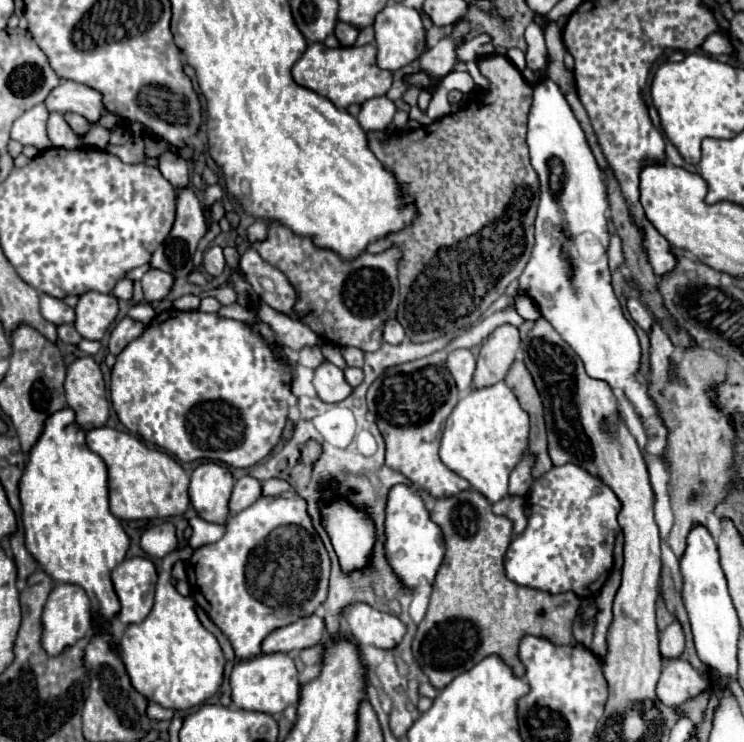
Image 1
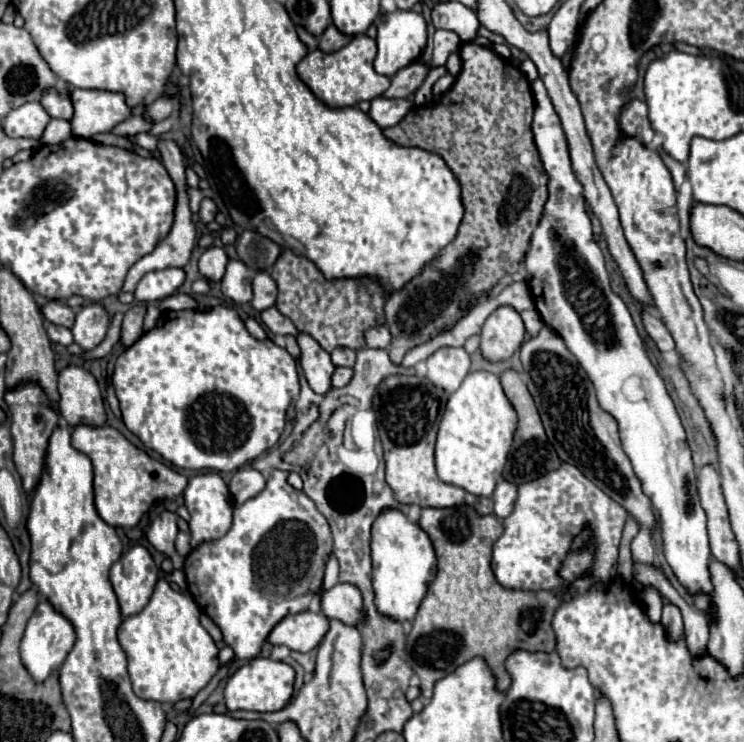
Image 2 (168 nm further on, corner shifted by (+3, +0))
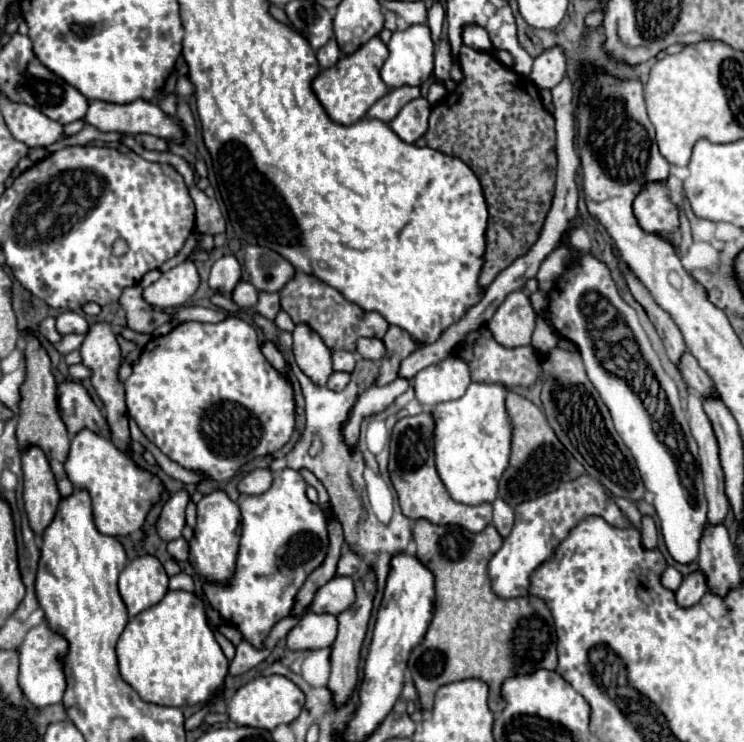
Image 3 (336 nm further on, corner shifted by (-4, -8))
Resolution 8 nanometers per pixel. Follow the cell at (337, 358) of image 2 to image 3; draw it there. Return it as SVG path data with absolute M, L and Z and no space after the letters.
M336 350L332 352L332 368L334 372L352 372L354 370L354 354L346 350Z

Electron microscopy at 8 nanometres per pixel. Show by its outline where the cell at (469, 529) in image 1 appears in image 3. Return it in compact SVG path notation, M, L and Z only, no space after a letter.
M416 520L412 536L418 546L416 558L434 574L436 588L434 618L422 644L412 650L408 660L420 706L432 710L434 694L444 684L478 678L490 688L490 710L500 714L504 710L500 688L506 678L536 672L540 668L556 668L552 614L536 596L502 600L492 592L488 562L502 544L502 536L492 524L478 534L472 534L460 526L438 526L428 520Z

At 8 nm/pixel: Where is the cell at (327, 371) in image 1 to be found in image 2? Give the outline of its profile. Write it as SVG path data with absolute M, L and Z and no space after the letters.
M299 334L297 342L301 348L299 364L305 372L305 378L311 386L311 390L315 394L327 394L333 388L331 376L335 372L331 356L309 334Z

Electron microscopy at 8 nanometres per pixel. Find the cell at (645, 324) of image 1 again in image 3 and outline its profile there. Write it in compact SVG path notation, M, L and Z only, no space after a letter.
M686 352L680 360L680 372L684 376L684 380L688 382L688 386L702 398L718 398L718 392L714 388L714 382L710 380L710 376L698 366L696 358Z

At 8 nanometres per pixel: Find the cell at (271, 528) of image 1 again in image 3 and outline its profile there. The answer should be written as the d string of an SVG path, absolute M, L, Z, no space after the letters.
M284 468L274 474L272 486L258 496L240 496L242 538L236 572L228 586L204 584L204 592L222 618L236 626L244 640L260 646L272 626L286 618L294 596L308 574L318 568L328 550L328 526L318 504L306 498L306 482L298 470Z

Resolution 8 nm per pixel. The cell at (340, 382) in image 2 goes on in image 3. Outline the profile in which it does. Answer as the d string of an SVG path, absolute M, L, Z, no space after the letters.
M334 372L334 374L328 378L326 386L328 386L330 390L344 390L348 382L350 382L350 376L348 376L346 372Z

